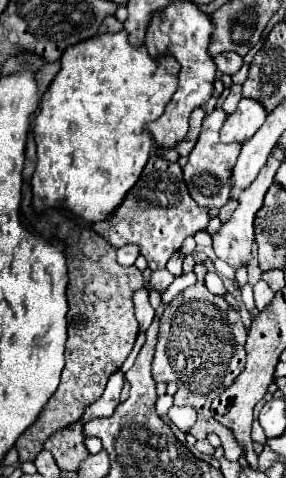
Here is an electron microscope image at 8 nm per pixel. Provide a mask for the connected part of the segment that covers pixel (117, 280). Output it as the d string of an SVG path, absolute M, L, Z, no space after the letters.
M24 181L22 187L22 213L28 223L42 237L60 237L66 241L68 255L68 341L66 341L66 367L62 371L62 381L56 393L50 397L40 417L30 425L16 441L18 461L34 461L42 451L42 443L60 427L70 425L80 419L90 403L100 399L104 393L108 377L122 367L128 353L134 347L138 335L138 321L134 317L132 293L144 287L142 271L138 267L122 267L116 261L116 249L108 245L102 237L96 237L88 227L78 225L56 211L34 213L32 189Z

